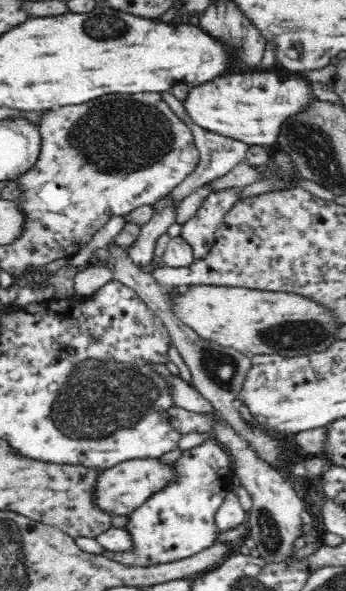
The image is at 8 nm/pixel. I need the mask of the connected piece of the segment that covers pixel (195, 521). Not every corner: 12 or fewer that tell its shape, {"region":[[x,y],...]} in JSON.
{"region":[[207,438],[128,514],[125,566],[180,561],[217,542],[227,453]]}

